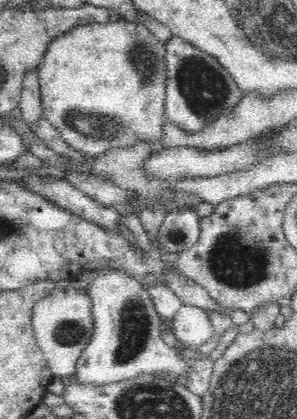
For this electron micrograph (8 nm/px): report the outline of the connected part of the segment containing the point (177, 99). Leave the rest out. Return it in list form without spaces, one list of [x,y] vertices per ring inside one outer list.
[[[172,35],[166,42],[166,110],[165,118],[184,133],[196,133],[206,129],[221,113],[234,110],[240,102],[243,90],[233,76],[213,56]]]

